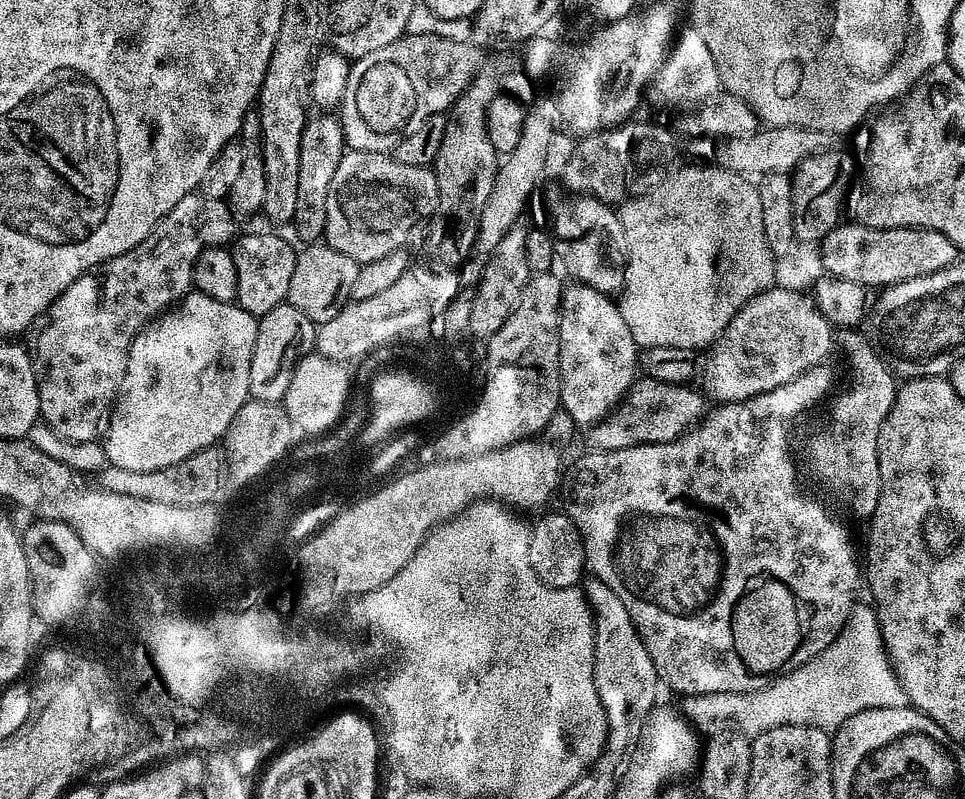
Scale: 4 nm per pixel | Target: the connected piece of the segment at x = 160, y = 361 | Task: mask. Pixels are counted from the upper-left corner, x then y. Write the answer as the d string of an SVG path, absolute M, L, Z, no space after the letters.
M197 295L195 299L196 300L189 299L187 302L181 303L175 310L169 311L163 318L155 321L155 323L153 323L151 327L149 327L147 331L140 335L139 338L137 338L134 342L134 346L132 347L132 357L128 361L128 379L124 382L124 387L122 389L122 399L119 401L119 403L117 403L114 409L114 413L112 415L112 426L106 437L106 445L108 444L108 456L106 452L106 460L107 463L109 460L109 462L113 464L111 466L113 469L119 470L121 472L157 472L163 468L169 468L175 464L181 464L183 460L188 460L192 456L197 456L197 454L200 452L205 452L207 448L219 445L221 441L227 437L230 426L234 420L238 418L238 414L240 411L242 411L242 409L244 409L245 404L248 403L250 397L252 396L252 387L250 386L250 366L252 365L254 350L256 349L256 343L258 342L258 334L260 333L261 321L257 319L257 317L251 316L251 314L248 312L241 310L239 306L219 304L217 300L212 300L209 296Z

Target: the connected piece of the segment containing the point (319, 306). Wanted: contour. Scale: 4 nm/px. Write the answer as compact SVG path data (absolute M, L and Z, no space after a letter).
M317 242L305 247L296 257L294 282L290 288L288 299L301 317L313 320L316 326L332 320L353 299L352 291L360 280L362 265L354 258L346 258L346 254L338 254L326 242Z

